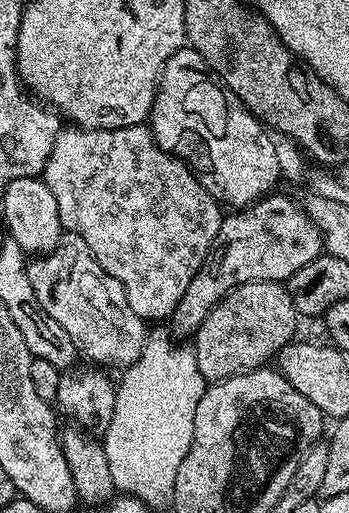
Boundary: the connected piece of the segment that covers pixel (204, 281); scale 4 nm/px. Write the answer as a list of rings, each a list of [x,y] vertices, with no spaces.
[[[267,195],[253,205],[223,216],[206,261],[196,271],[192,283],[188,283],[184,299],[176,303],[172,324],[179,338],[193,338],[212,307],[223,301],[230,290],[257,281],[289,282],[300,267],[308,267],[312,259],[323,256],[322,232],[312,223],[305,208],[290,197],[278,196]]]

